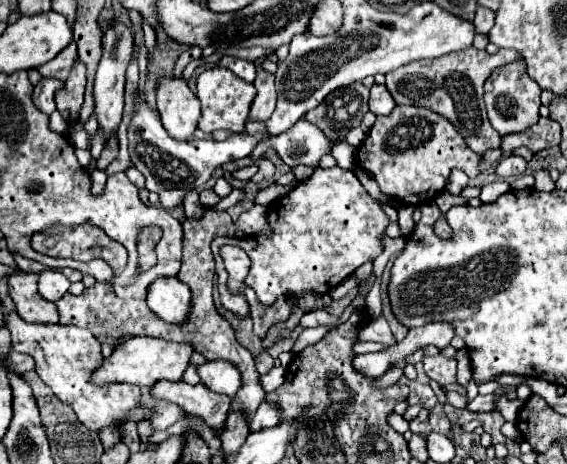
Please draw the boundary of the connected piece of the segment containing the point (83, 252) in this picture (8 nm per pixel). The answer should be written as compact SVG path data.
M83 223L79 227L59 227L59 225L53 225L45 231L39 231L31 237L31 245L39 251L39 253L47 253L47 255L53 255L53 257L73 257L73 259L95 259L95 257L101 257L109 263L109 267L113 269L113 273L121 273L127 265L127 251L121 243L117 243L115 239L111 239L109 235L105 235L105 231L101 231L99 227L95 225L89 225L89 223Z

